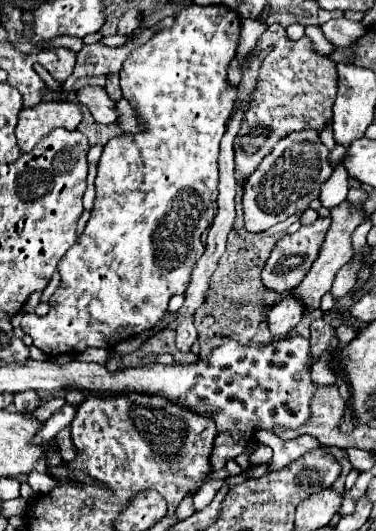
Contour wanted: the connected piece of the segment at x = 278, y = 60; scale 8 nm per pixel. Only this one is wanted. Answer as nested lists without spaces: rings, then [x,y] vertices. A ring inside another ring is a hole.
[[[310,39],[272,45],[262,61],[258,81],[252,91],[252,101],[244,113],[240,131],[234,139],[236,179],[244,185],[246,177],[272,151],[272,147],[286,135],[304,129],[322,131],[332,119],[332,105],[336,97],[338,73],[330,57],[322,57],[312,49]]]

